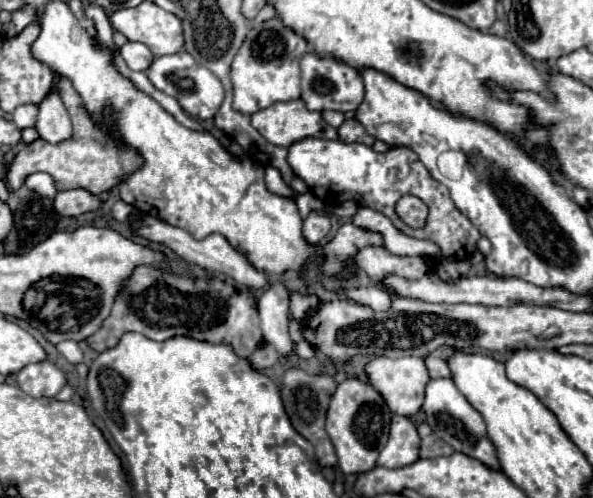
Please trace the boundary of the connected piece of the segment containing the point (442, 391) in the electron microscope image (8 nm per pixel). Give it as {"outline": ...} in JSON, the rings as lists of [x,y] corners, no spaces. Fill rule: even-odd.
{"outline":[[[431,379],[425,387],[425,401],[423,401],[423,413],[425,421],[431,425],[431,429],[447,441],[455,451],[465,453],[489,467],[499,469],[499,461],[495,455],[495,447],[491,439],[485,433],[483,417],[469,405],[469,401],[463,397],[463,393],[455,387],[451,379]]]}

